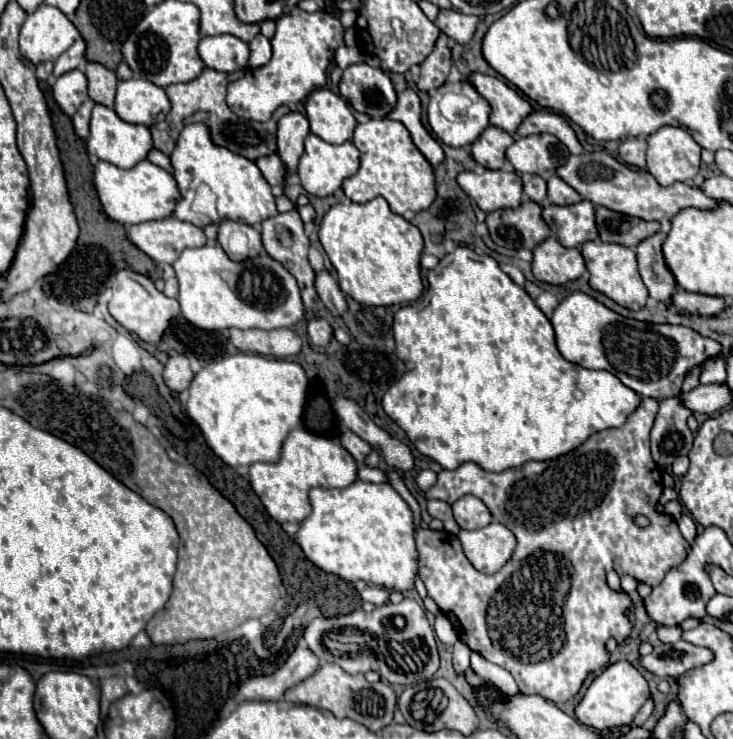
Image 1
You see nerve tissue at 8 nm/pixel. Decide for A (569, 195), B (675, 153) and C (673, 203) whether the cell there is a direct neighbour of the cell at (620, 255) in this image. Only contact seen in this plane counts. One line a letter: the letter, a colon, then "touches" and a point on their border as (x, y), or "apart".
A: apart
B: apart
C: apart

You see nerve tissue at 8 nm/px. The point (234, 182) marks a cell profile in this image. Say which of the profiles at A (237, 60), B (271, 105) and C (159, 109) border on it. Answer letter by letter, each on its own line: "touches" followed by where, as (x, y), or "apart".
A: apart
B: apart
C: apart

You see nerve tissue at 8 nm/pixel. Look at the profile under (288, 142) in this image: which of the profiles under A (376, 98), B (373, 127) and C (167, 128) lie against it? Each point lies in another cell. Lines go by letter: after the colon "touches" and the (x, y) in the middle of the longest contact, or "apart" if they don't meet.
A: apart
B: apart
C: touches (276, 132)

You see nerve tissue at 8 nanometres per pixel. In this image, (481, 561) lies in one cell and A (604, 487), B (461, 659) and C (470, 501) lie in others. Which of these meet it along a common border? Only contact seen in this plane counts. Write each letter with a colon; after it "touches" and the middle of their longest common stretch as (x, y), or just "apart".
A: touches (504, 564)
B: apart
C: touches (477, 528)

